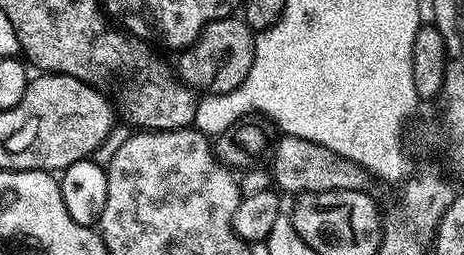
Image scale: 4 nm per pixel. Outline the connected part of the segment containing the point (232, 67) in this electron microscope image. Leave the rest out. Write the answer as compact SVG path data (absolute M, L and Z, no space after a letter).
M243 18L215 19L204 26L191 47L179 52L180 60L176 63L175 74L179 82L185 87L191 87L193 92L209 95L230 93L242 85L248 66L252 63L255 44L256 35L245 25Z

